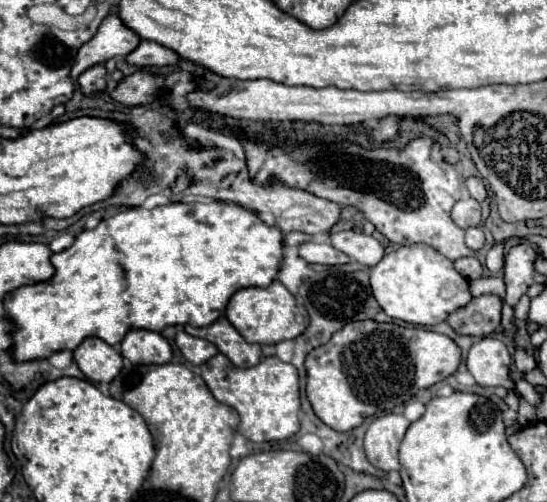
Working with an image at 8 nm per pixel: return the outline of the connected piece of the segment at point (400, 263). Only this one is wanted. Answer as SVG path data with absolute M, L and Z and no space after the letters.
M425 243L399 247L387 253L385 259L371 269L371 289L373 297L391 319L427 327L445 321L449 313L463 307L473 297L469 291L469 281L455 271L453 261Z

